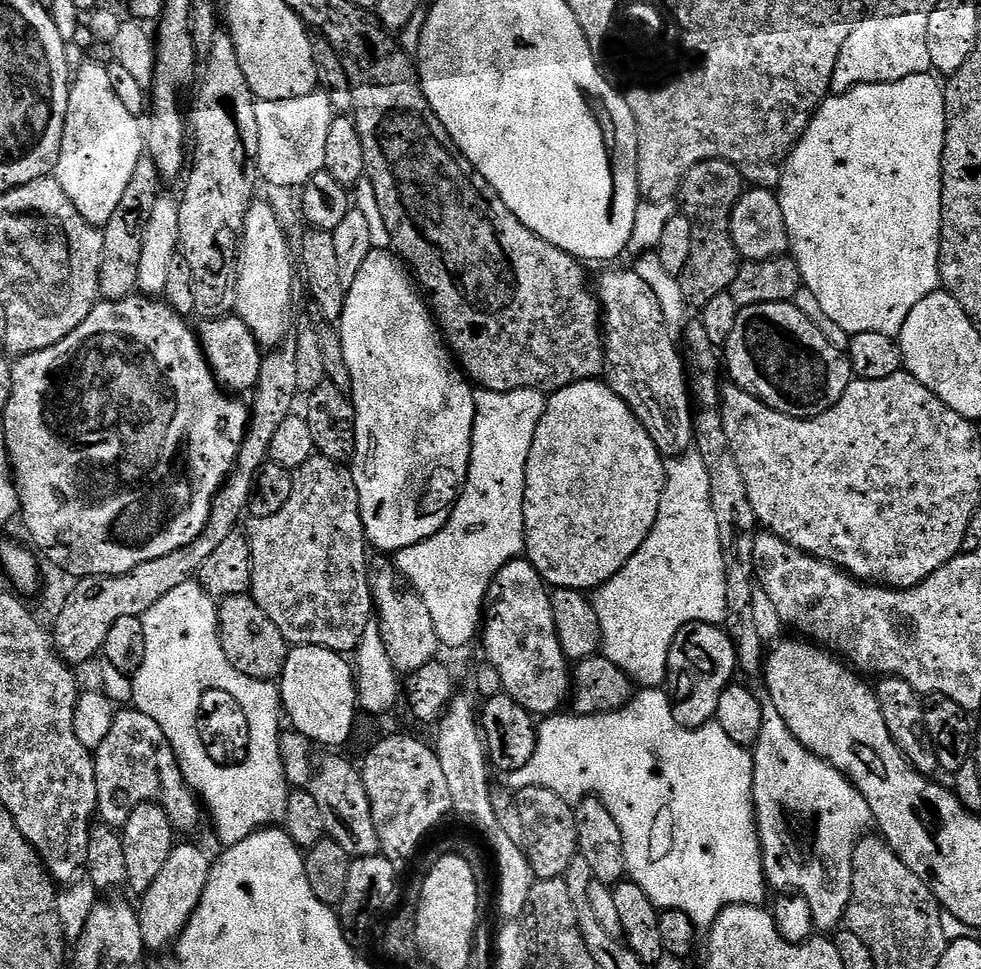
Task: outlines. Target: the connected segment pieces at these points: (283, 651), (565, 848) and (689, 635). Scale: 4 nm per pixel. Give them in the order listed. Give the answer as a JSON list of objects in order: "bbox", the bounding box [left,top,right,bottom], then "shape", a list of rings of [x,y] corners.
[{"bbox":[216,594,290,682],"shape":[[[251,594],[225,596],[219,601],[216,613],[220,645],[226,658],[230,658],[230,666],[234,666],[238,674],[246,674],[250,678],[269,682],[279,681],[288,661],[290,645],[255,598]]]},{"bbox":[515,788,578,880],"shape":[[[521,788],[515,797],[515,804],[521,811],[522,823],[525,827],[525,842],[523,849],[528,853],[528,862],[537,880],[558,880],[563,877],[570,862],[578,854],[578,826],[573,805],[569,801],[558,798],[554,790],[545,788]]]},{"bbox":[666,622,736,728],"shape":[[[694,622],[682,626],[674,638],[674,642],[668,651],[668,678],[666,681],[666,691],[668,699],[672,701],[672,713],[674,718],[683,728],[700,728],[704,724],[711,724],[716,719],[718,710],[718,698],[722,698],[724,689],[730,683],[728,668],[735,669],[736,651],[732,645],[732,639],[723,627],[706,622]]]}]

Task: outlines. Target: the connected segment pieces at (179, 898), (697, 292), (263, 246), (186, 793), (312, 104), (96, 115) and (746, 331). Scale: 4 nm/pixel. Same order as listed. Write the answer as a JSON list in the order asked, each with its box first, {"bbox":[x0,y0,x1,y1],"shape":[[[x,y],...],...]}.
[{"bbox":[138,843,213,953],"shape":[[[177,843],[173,847],[170,858],[166,858],[166,866],[158,873],[158,879],[150,885],[140,897],[138,911],[142,938],[145,949],[149,953],[171,949],[177,938],[184,933],[184,927],[190,922],[198,902],[202,898],[202,890],[206,890],[206,882],[212,873],[213,861],[196,844]]]},{"bbox":[679,160,745,306],"shape":[[[725,160],[698,162],[680,184],[679,207],[682,209],[682,215],[690,218],[694,226],[690,262],[686,262],[686,270],[680,277],[680,285],[684,288],[684,296],[689,305],[702,306],[710,302],[710,298],[718,298],[718,294],[729,291],[734,278],[738,278],[742,257],[738,254],[734,238],[730,234],[730,218],[734,214],[734,206],[745,191],[744,177],[734,164]]]},{"bbox":[235,199,294,350],"shape":[[[257,199],[251,206],[244,219],[244,230],[240,237],[238,267],[236,269],[236,306],[235,315],[250,326],[261,346],[271,350],[289,339],[290,329],[294,324],[292,316],[292,263],[294,257],[287,244],[287,235],[279,224],[278,216],[266,201]]]},{"bbox":[94,706,202,833],"shape":[[[135,706],[117,711],[110,734],[94,750],[94,759],[98,778],[96,810],[103,823],[120,830],[138,806],[160,804],[177,833],[192,832],[199,826],[202,805],[186,782],[162,726],[154,718],[146,718]]]},{"bbox":[256,90,334,188],"shape":[[[317,90],[302,98],[257,100],[258,158],[256,167],[265,182],[303,188],[314,174],[325,171],[326,144],[334,119],[327,92]]]},{"bbox":[54,62,146,226],"shape":[[[87,62],[74,72],[68,90],[66,126],[62,150],[54,169],[54,178],[66,190],[66,196],[86,222],[103,226],[118,210],[126,186],[138,162],[146,155],[145,129],[141,117],[130,114],[114,92],[110,74],[102,63]]]},{"bbox":[722,302,854,420],"shape":[[[794,302],[740,309],[734,330],[723,344],[722,360],[735,387],[799,420],[810,420],[833,408],[854,378],[847,355]]]}]

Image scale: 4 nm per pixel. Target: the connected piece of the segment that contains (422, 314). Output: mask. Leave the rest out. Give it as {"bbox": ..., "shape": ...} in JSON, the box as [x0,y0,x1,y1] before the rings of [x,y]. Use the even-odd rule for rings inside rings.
{"bbox":[338,249,476,554],"shape":[[[389,249],[373,250],[366,262],[362,262],[354,284],[346,290],[344,312],[338,321],[338,331],[342,338],[342,354],[346,354],[346,366],[350,366],[352,383],[352,405],[356,411],[356,453],[352,456],[350,467],[360,499],[361,522],[367,536],[367,543],[380,554],[395,554],[403,548],[414,546],[442,530],[452,513],[452,507],[468,480],[470,466],[470,446],[476,413],[476,392],[459,364],[456,363],[437,323],[431,307],[422,295],[409,267]]]}

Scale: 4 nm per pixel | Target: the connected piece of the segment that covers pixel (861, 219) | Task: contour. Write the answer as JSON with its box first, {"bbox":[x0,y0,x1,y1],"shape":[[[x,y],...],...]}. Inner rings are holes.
{"bbox":[778,72,947,338],"shape":[[[923,72],[907,76],[898,82],[859,84],[848,92],[829,94],[822,101],[820,109],[813,114],[808,129],[800,135],[800,141],[784,163],[778,195],[782,206],[782,218],[786,218],[790,255],[796,261],[803,287],[808,288],[810,294],[814,294],[814,298],[818,298],[818,306],[822,306],[823,312],[832,321],[838,322],[838,326],[842,326],[842,330],[846,330],[849,337],[871,332],[886,334],[893,338],[899,337],[906,318],[910,318],[910,310],[918,306],[922,298],[941,287],[942,162],[947,125],[944,84],[935,75]]]}

